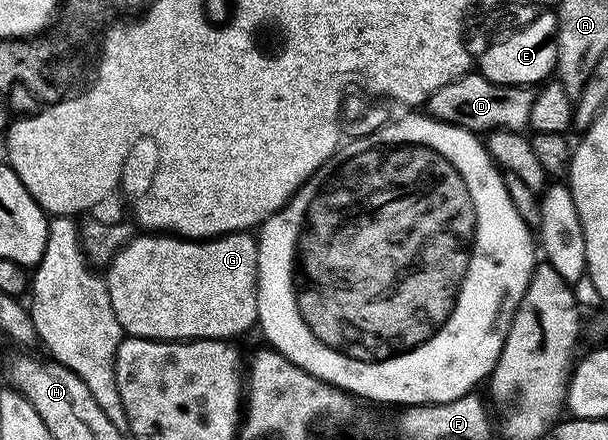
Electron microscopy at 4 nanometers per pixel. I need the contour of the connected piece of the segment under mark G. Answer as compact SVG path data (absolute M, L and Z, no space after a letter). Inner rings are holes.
M229 232L226 236L215 236L213 240L184 240L181 236L171 236L169 234L141 234L135 235L126 243L123 248L110 261L108 267L104 272L104 279L106 282L106 289L108 290L108 298L112 298L112 310L116 310L116 318L120 322L123 333L126 336L139 336L145 340L177 340L179 342L184 340L230 340L231 338L238 338L241 332L246 332L250 327L255 327L258 324L258 242L257 239L250 232Z

